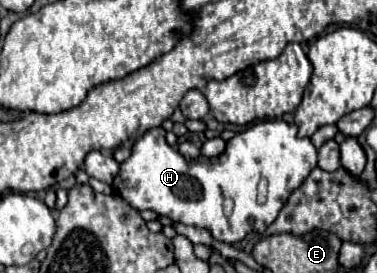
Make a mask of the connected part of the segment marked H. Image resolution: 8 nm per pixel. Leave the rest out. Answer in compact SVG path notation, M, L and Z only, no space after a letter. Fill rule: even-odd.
M263 120L253 124L249 130L237 134L227 142L225 154L219 158L199 158L199 160L185 160L183 154L179 154L175 148L171 148L165 140L165 130L163 128L151 128L145 132L131 148L131 156L121 164L117 180L113 182L115 194L119 194L131 208L135 210L153 210L161 216L169 216L175 222L187 224L187 226L199 226L211 230L213 238L235 244L243 240L251 230L257 230L263 234L267 226L271 226L287 202L289 194L301 186L301 182L309 176L309 172L317 166L317 150L311 144L309 138L299 138L297 136L297 126L287 124L285 120ZM259 180L267 180L267 198L265 202L257 200L257 186ZM231 198L235 202L231 216L227 218L223 214L223 200Z

